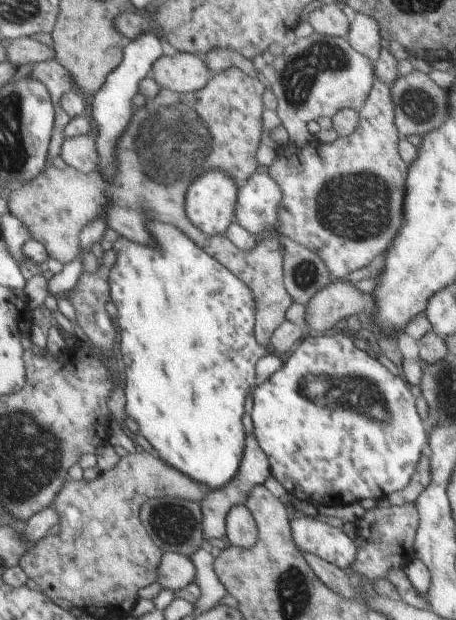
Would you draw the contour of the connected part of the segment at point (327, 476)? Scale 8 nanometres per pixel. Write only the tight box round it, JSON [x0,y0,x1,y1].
[250,333,426,507]

